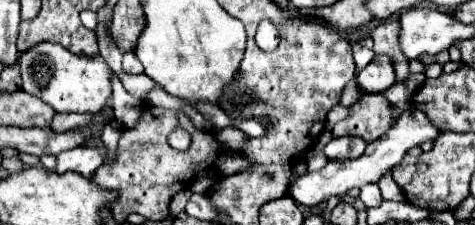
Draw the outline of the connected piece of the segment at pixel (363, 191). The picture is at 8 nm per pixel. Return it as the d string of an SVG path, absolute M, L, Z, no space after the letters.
M378 184L362 186L362 188L360 188L360 200L366 204L366 208L380 206L380 204L382 204L382 196L380 196L380 188L378 188Z

